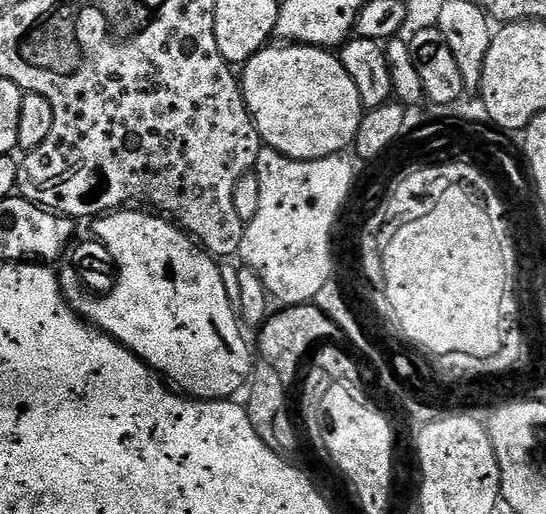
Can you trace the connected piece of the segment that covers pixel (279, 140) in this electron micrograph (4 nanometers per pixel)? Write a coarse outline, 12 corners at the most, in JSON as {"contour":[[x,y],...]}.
{"contour":[[267,44],[241,70],[269,149],[343,153],[364,107],[337,53]]}

